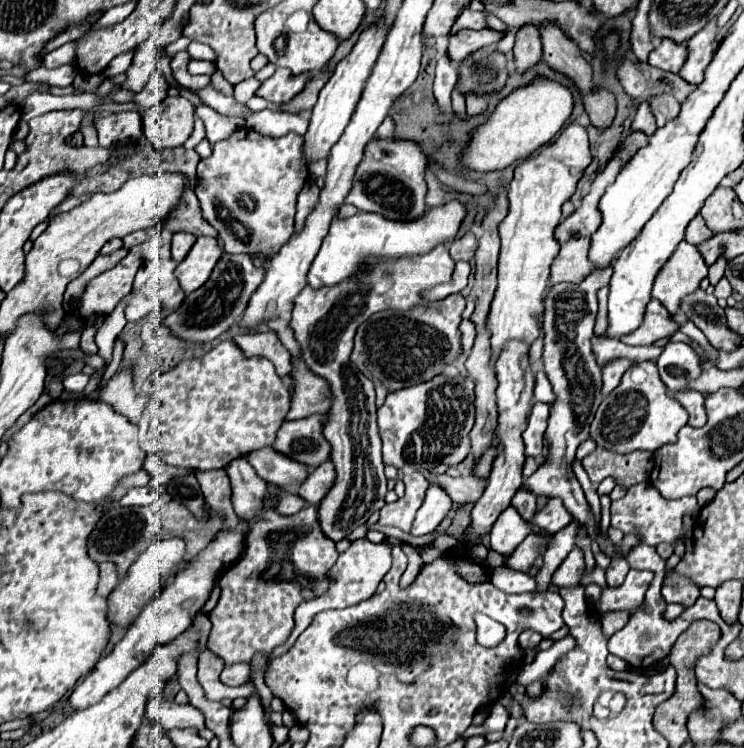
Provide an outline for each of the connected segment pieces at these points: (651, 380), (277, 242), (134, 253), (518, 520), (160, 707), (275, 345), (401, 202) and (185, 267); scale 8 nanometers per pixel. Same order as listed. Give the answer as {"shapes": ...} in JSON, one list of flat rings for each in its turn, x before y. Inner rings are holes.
{"shapes":[[[656,361,638,363,636,367,628,369,620,381,620,385,600,403,596,417,592,421,592,439,610,451,628,453,628,451,656,451,664,443,674,443,678,431,688,423,688,411,680,407,680,403,668,395,666,385,660,379],[652,413,652,419,642,421,644,415],[654,415,660,417,654,421]],[[238,129,228,139,212,145,212,155,198,163,196,175,200,177,200,187,196,187,196,197,200,199,202,217,218,231,218,237,228,253,266,253,282,247,294,231,296,195,300,187,308,181,308,171,300,167,300,143,304,139,296,133,284,137,264,137,252,129]],[[132,247,114,269,108,269,102,275,94,277,82,295,78,313,82,317,88,317,90,313,108,315,116,307,116,303,130,293,136,271,140,269,142,261,144,261,142,247]],[[510,505,508,509,504,509,504,513,496,519,492,533,490,533,490,547,502,555,512,553,524,539,526,535,532,531,532,527,536,527,538,521,534,517,534,521,526,521,520,517,520,513]],[[150,699,148,707,146,707,146,717,166,731,174,729,174,727,180,727,180,729,194,727,200,731,206,727,204,713,190,703,178,705,174,701,166,701,166,699,160,699,160,701]],[[258,331,258,333,246,333,234,337,234,341,240,345,240,349,246,355,262,355,270,359,278,371,278,375,286,377,290,373,290,351,282,345,280,337,274,331]],[[372,139,366,149,364,149,364,157,356,169,354,175,354,183,352,183,352,191,346,195,344,203,354,203,360,211,376,211,382,215,388,215,388,219,400,219,400,217,408,217,414,219,416,215,422,215,426,211,426,203,424,203,424,195,426,195,426,155,422,153,422,149,418,147,418,143,406,141,402,143,400,139]],[[200,237,192,245,190,253,174,269,180,289,188,295,198,287,202,287,208,281,208,275,212,273,212,267,220,259,220,255,222,255,222,247,218,245,216,239]]]}

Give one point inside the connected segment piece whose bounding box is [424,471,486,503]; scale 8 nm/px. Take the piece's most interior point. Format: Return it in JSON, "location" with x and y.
{"location":[461,489]}

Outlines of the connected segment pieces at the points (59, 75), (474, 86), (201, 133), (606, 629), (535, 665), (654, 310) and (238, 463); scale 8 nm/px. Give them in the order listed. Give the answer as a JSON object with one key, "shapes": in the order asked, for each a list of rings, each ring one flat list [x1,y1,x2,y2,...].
{"shapes":[[[66,63,58,69,46,69,46,67,38,67,34,71,28,71,24,75,26,81,46,81,50,85,58,85,58,87,68,87,74,79,74,75,78,73,76,63]],[[494,45,472,53,472,57,466,57,466,61,458,69,460,91,462,93,468,93,468,91,490,93,490,91,500,89,508,77,506,63,508,61,504,53,494,51]],[[198,117,194,121,194,130,188,141,184,143,185,148,194,149,194,147,200,143,202,139,206,136,206,131,202,120]],[[628,610,610,611,602,617,602,633,610,637,616,629,622,629,629,621,631,612]],[[566,636,556,641,548,650,540,651,532,663,521,667,517,682,527,686,535,680,541,680,553,668,558,658,571,650,575,644,573,637]],[[652,299,648,303,644,323,636,331,632,331,632,335,620,337,620,341,626,345,652,345,658,339,672,337,678,329,680,323,676,323,676,319,668,313,668,309,660,301]],[[246,457,234,459,228,467,228,477,232,483,232,505,240,521,248,525,248,533,244,539,244,551,222,575,220,587,222,595,214,611,210,613,212,631,208,637,208,649,218,655,224,665,234,663,252,663,254,655,270,655,278,645,286,643,290,633,294,631,294,611,302,601,316,599,324,595,332,583,328,577,332,563,338,559,336,543,326,537,320,529,318,521,318,505,306,505,296,515,280,515,274,507,264,503,264,481,256,477,254,469,246,461]]]}

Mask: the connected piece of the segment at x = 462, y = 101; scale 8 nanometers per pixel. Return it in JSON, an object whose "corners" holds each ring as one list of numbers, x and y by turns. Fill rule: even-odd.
{"corners":[[455,87,452,92,452,109,460,119,466,118,466,98]]}

